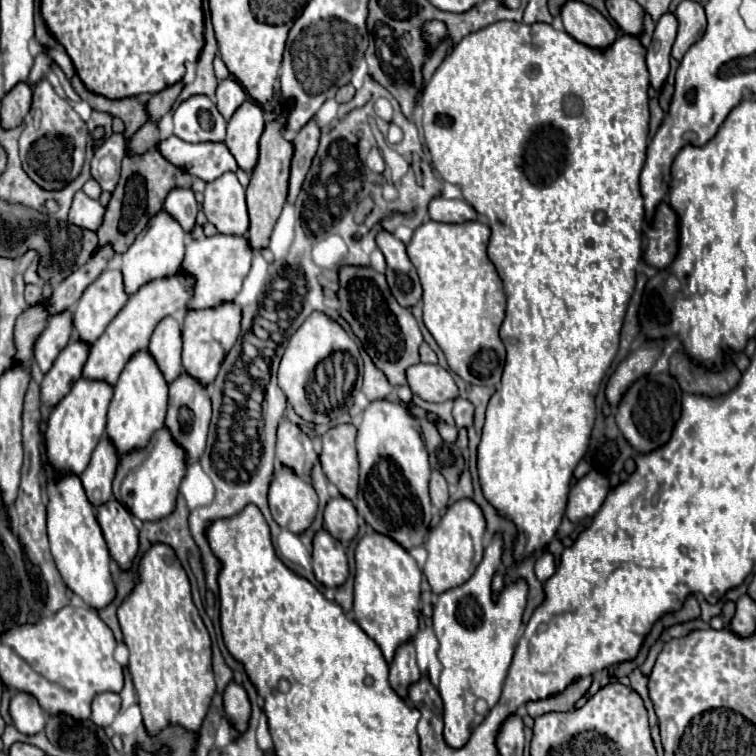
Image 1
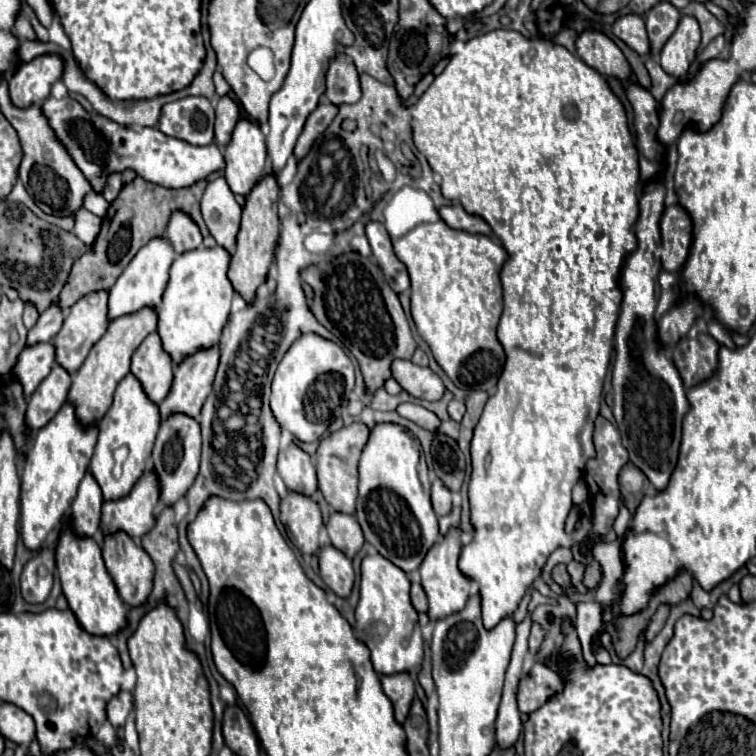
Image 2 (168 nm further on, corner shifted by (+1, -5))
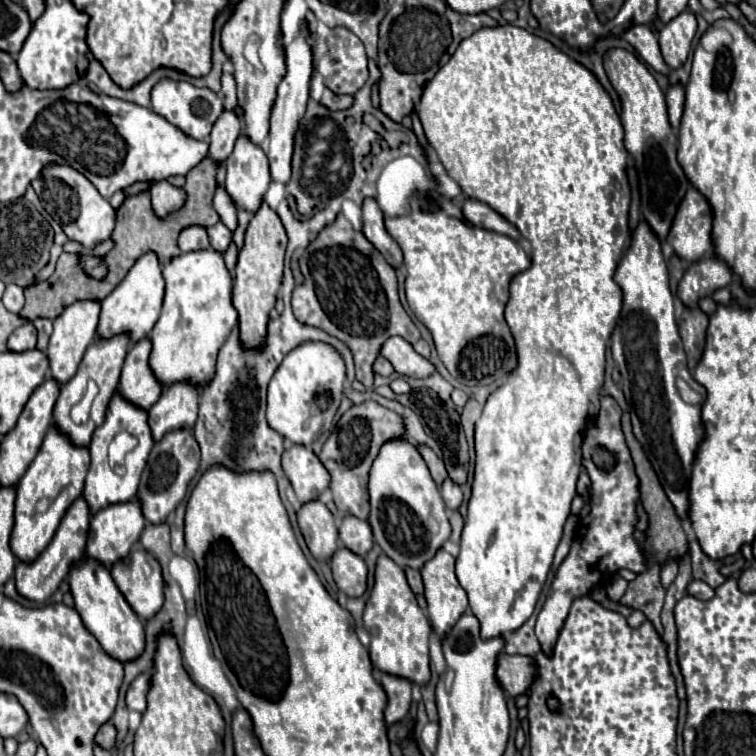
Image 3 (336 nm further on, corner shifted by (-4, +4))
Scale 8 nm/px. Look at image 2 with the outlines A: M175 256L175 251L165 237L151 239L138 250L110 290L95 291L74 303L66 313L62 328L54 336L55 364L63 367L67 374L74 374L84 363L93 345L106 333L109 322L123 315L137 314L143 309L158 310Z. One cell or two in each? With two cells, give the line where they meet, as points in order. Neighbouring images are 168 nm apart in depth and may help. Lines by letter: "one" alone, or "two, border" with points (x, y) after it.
A: two, border (107, 290), (106, 317), (109, 321)

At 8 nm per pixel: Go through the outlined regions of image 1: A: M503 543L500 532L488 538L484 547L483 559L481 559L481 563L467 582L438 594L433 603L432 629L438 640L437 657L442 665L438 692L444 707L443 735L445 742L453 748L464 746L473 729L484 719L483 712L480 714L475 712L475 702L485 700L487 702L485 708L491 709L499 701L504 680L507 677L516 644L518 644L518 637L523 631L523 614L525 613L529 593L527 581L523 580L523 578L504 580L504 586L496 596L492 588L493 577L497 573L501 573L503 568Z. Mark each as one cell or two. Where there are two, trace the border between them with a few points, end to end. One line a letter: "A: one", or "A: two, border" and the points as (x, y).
A: one

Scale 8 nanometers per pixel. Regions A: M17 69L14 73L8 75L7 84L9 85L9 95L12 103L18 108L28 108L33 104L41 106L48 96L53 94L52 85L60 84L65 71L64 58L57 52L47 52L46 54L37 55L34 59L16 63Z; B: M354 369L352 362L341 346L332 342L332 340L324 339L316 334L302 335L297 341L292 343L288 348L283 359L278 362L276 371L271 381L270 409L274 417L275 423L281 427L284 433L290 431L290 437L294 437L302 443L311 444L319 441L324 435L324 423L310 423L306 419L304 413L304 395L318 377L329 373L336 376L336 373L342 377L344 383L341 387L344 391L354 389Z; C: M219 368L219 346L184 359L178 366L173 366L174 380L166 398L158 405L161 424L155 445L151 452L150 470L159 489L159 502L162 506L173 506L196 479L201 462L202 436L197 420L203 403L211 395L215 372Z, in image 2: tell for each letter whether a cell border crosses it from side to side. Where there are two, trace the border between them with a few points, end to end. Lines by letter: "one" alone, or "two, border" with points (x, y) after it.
A: one
B: one
C: two, border (196, 420), (183, 413), (177, 413), (161, 422)

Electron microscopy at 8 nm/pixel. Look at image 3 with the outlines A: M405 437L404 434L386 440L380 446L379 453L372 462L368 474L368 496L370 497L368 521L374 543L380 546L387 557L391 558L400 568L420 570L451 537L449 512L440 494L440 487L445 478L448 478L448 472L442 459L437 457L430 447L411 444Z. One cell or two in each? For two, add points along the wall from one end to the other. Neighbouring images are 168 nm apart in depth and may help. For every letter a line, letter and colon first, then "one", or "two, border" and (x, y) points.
A: two, border (418, 446), (420, 455), (430, 471), (430, 476), (440, 486)

